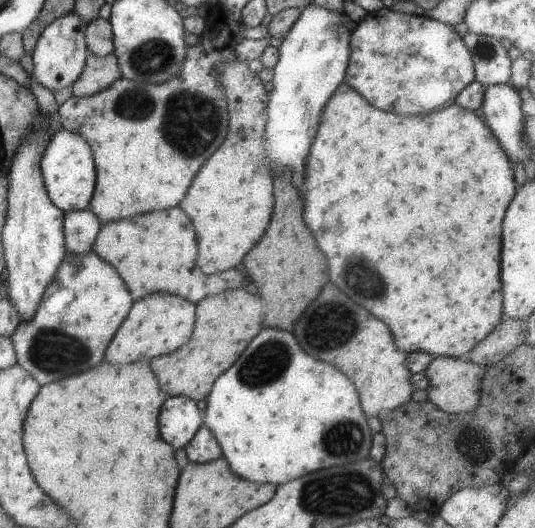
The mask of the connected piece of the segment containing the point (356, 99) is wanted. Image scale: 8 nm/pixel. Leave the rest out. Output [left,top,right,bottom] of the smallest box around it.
[298,82,514,357]

